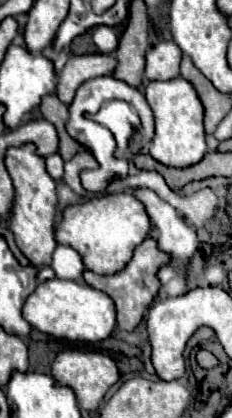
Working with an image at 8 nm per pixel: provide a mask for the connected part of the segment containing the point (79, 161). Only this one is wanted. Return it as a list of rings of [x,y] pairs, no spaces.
[[[80,149],[66,165],[64,165],[64,169],[66,169],[66,173],[64,173],[64,181],[66,181],[66,185],[74,191],[74,193],[78,193],[80,197],[92,197],[88,191],[82,191],[82,185],[80,185],[80,171],[82,169],[94,169],[94,157],[86,151],[86,149]]]

